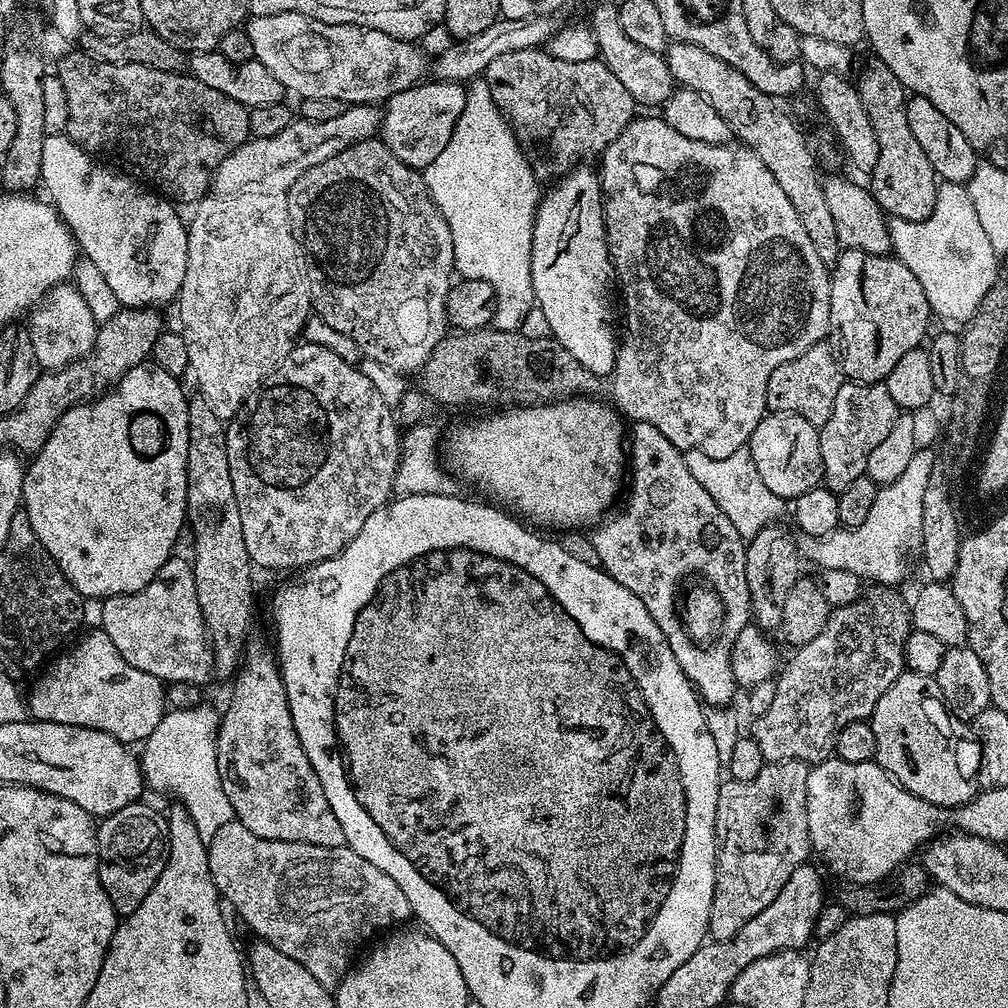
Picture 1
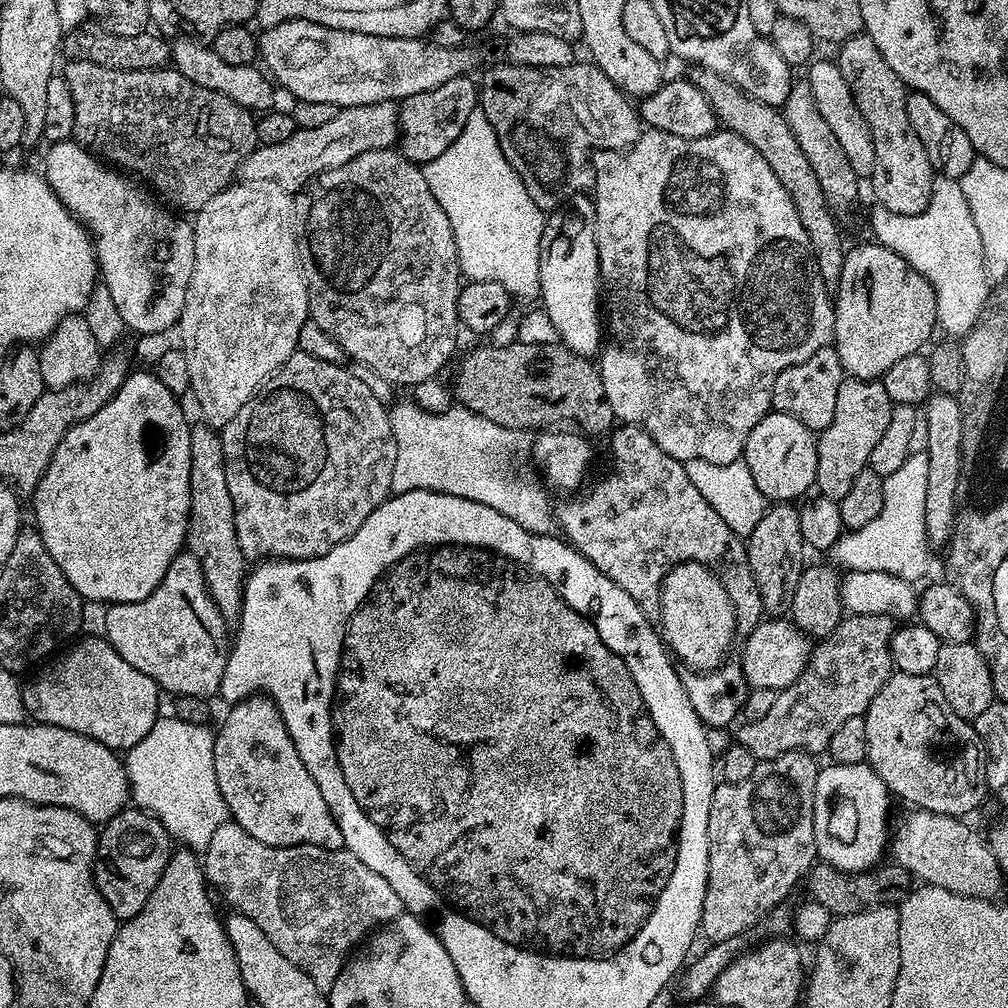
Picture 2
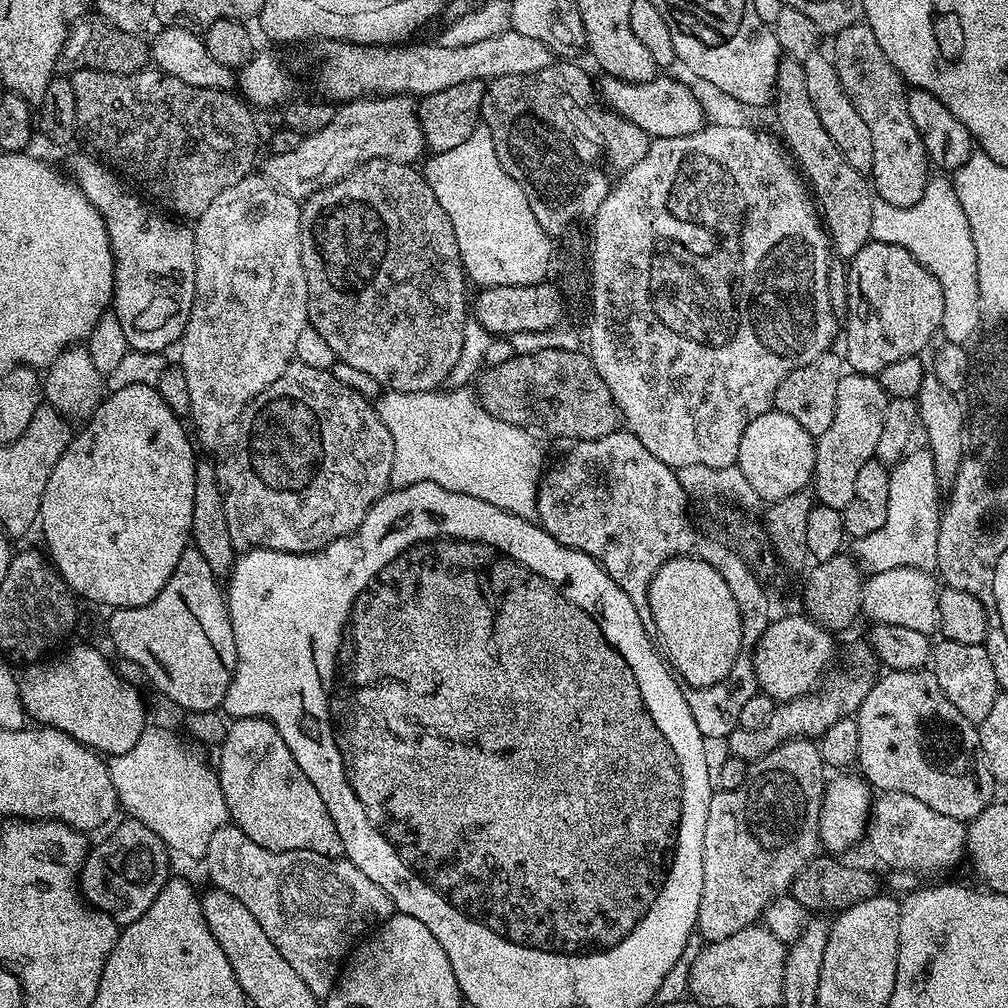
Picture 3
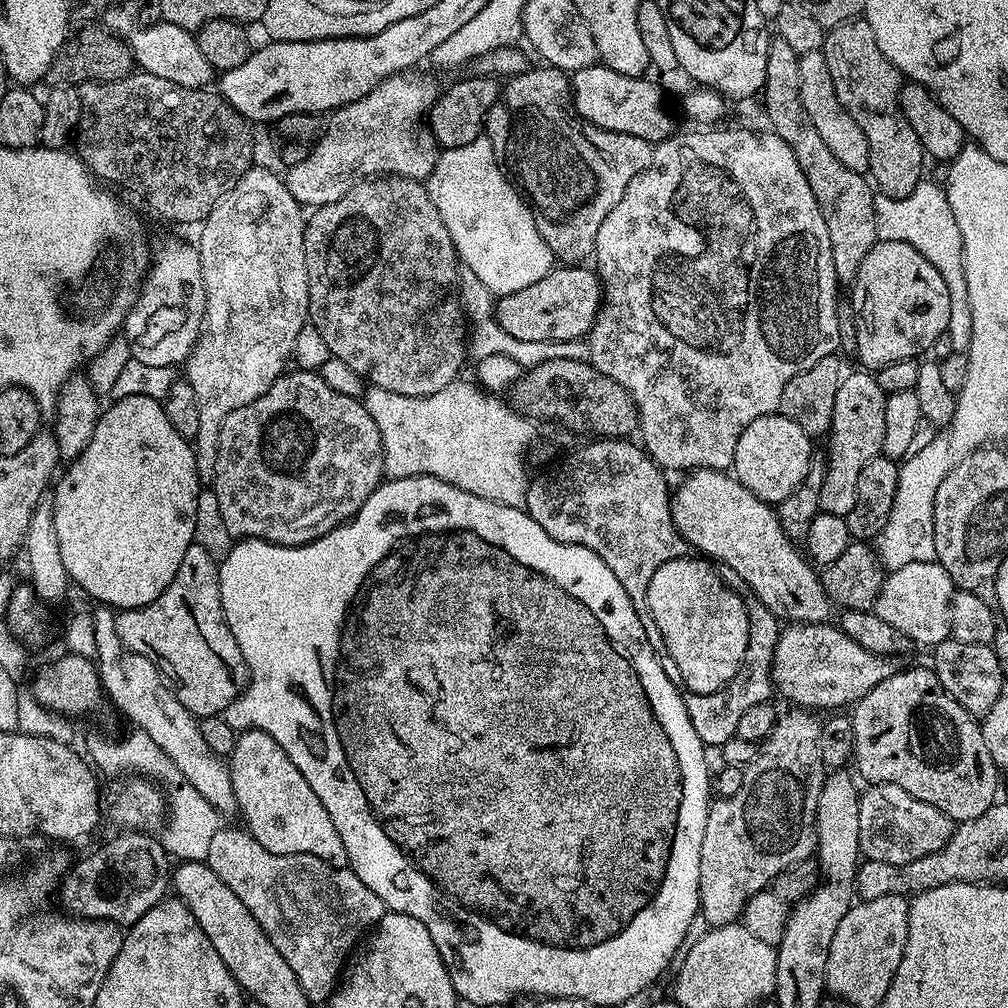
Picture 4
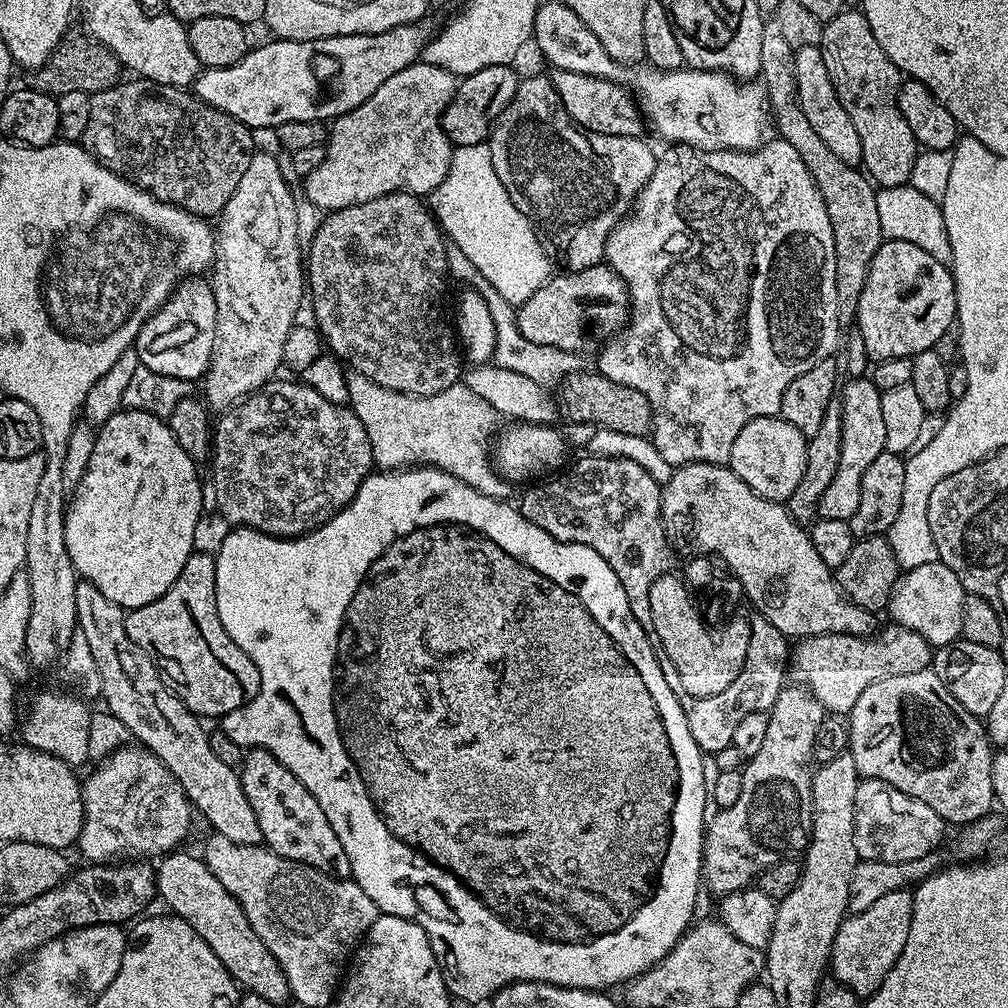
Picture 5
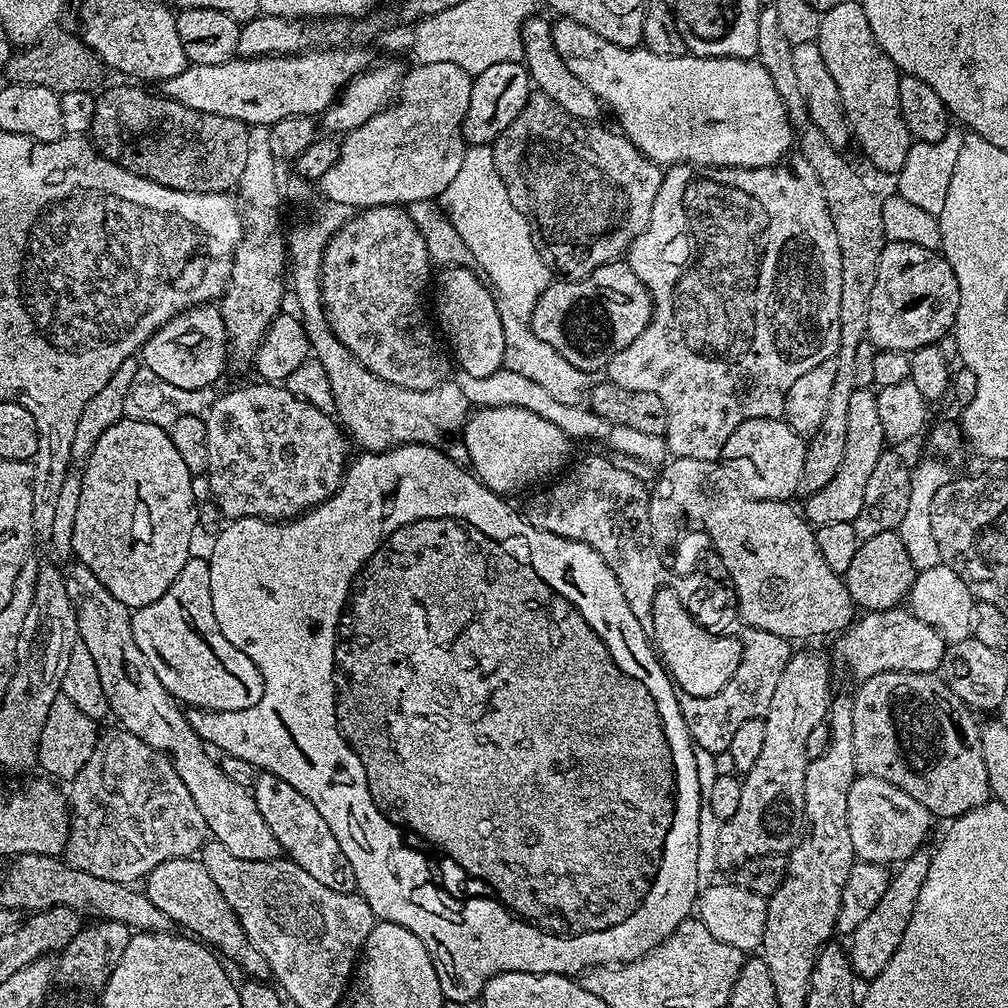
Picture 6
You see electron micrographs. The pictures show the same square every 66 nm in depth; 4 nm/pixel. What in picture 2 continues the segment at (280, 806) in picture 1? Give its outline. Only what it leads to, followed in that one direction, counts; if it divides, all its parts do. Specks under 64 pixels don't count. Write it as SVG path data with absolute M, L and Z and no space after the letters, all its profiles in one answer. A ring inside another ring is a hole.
M253 694L247 700L231 705L227 711L228 717L221 722L220 732L218 728L215 733L214 778L218 778L218 790L222 790L222 798L226 798L229 817L242 826L250 838L258 838L258 842L266 842L266 846L285 848L309 844L328 852L341 851L344 848L342 830L330 806L326 806L318 782L314 782L310 770L306 770L276 703L263 694Z

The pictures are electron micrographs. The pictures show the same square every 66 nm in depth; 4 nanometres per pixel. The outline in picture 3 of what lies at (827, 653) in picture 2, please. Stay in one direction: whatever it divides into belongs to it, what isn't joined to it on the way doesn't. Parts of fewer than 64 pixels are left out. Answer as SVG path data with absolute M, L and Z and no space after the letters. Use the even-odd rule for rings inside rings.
M867 643L856 644L848 652L844 665L833 667L820 681L820 687L805 696L777 703L774 714L770 714L770 722L758 730L735 728L726 737L727 755L737 756L749 762L764 760L780 744L787 740L801 738L820 738L826 730L844 717L851 717L862 706L866 694L878 679L878 661L875 652Z

